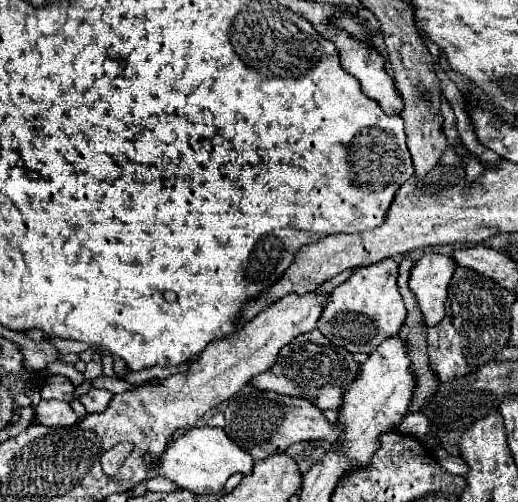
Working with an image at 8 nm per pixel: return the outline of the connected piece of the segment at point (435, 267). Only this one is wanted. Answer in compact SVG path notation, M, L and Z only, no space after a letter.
M428 252L412 268L410 290L418 298L418 306L428 326L436 326L444 318L444 300L448 282L456 270L452 256Z

